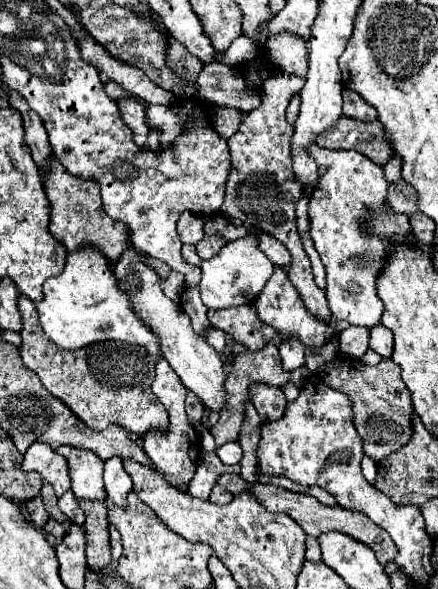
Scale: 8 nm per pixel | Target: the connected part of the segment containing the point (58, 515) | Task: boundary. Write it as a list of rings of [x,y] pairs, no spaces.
[[[44,484],[44,486],[42,486],[40,496],[42,496],[42,502],[44,502],[44,506],[46,506],[46,512],[48,512],[56,522],[66,522],[66,516],[58,510],[58,498],[56,498],[56,494],[54,494],[54,490],[52,490],[50,484]]]

